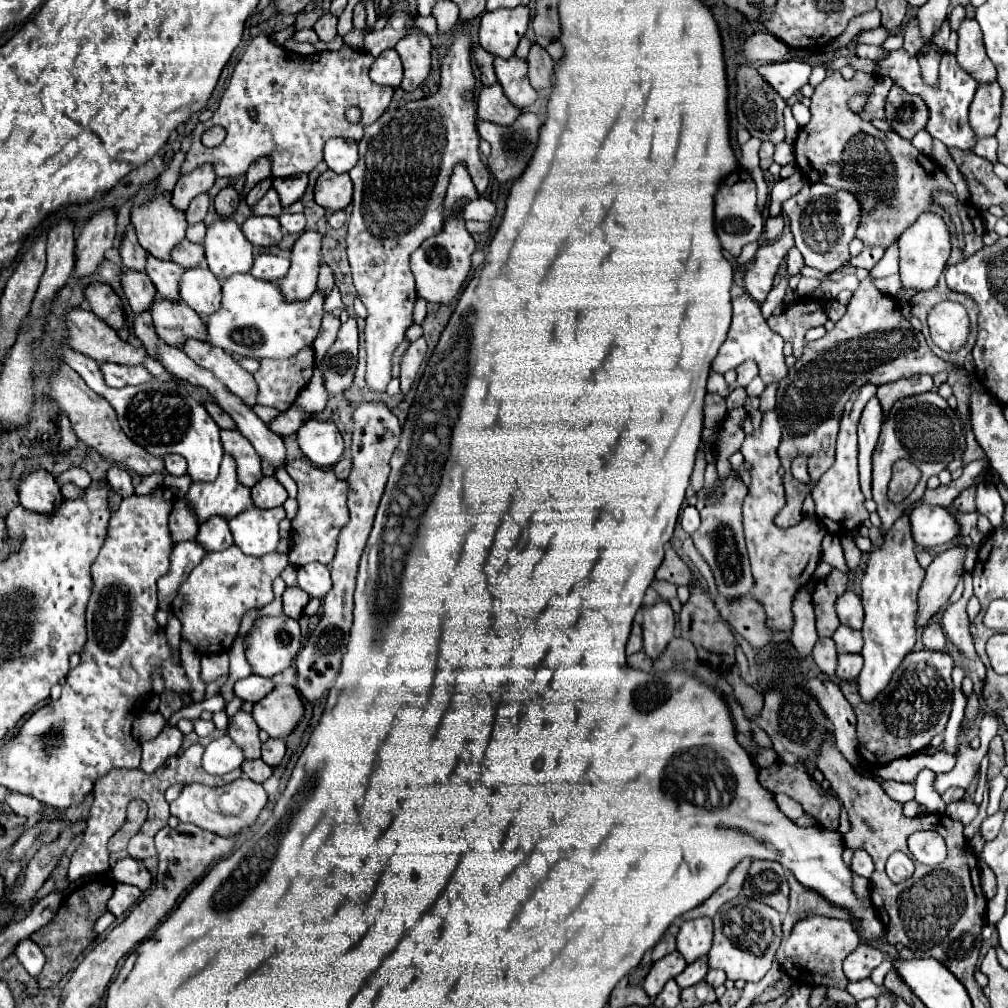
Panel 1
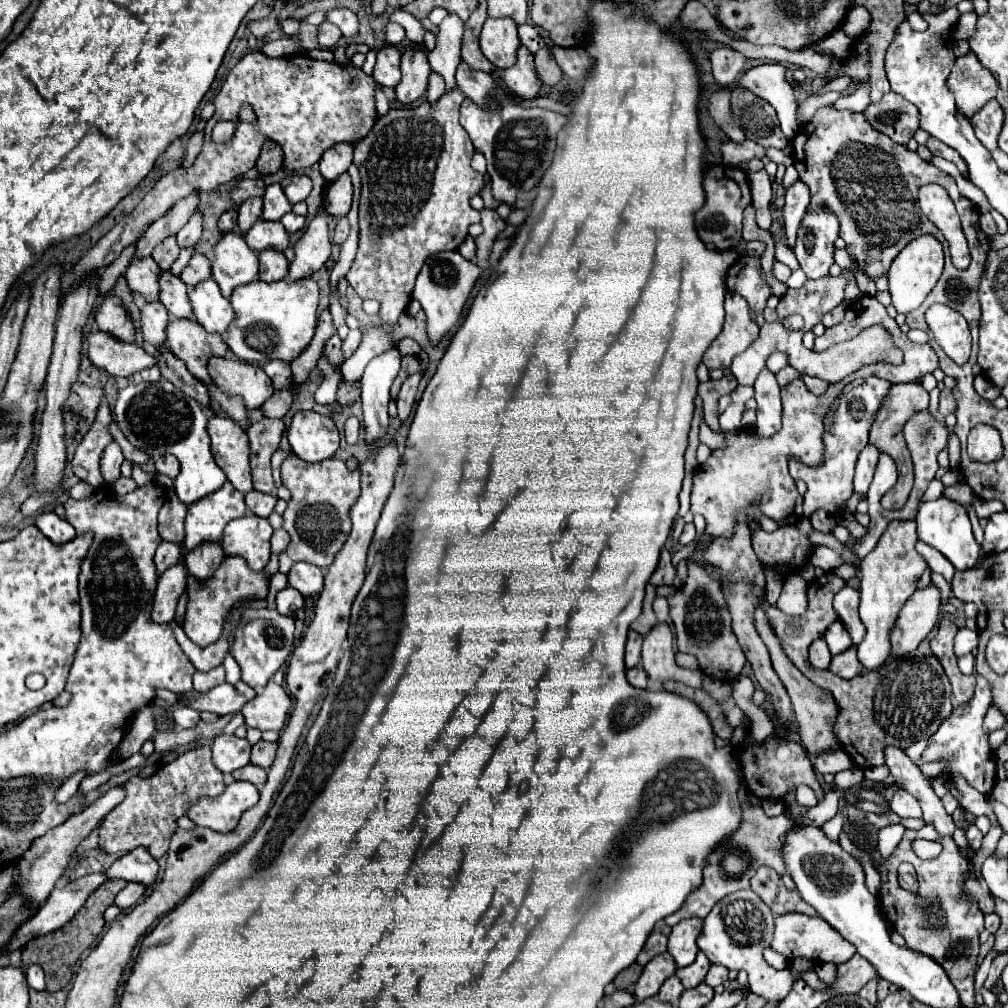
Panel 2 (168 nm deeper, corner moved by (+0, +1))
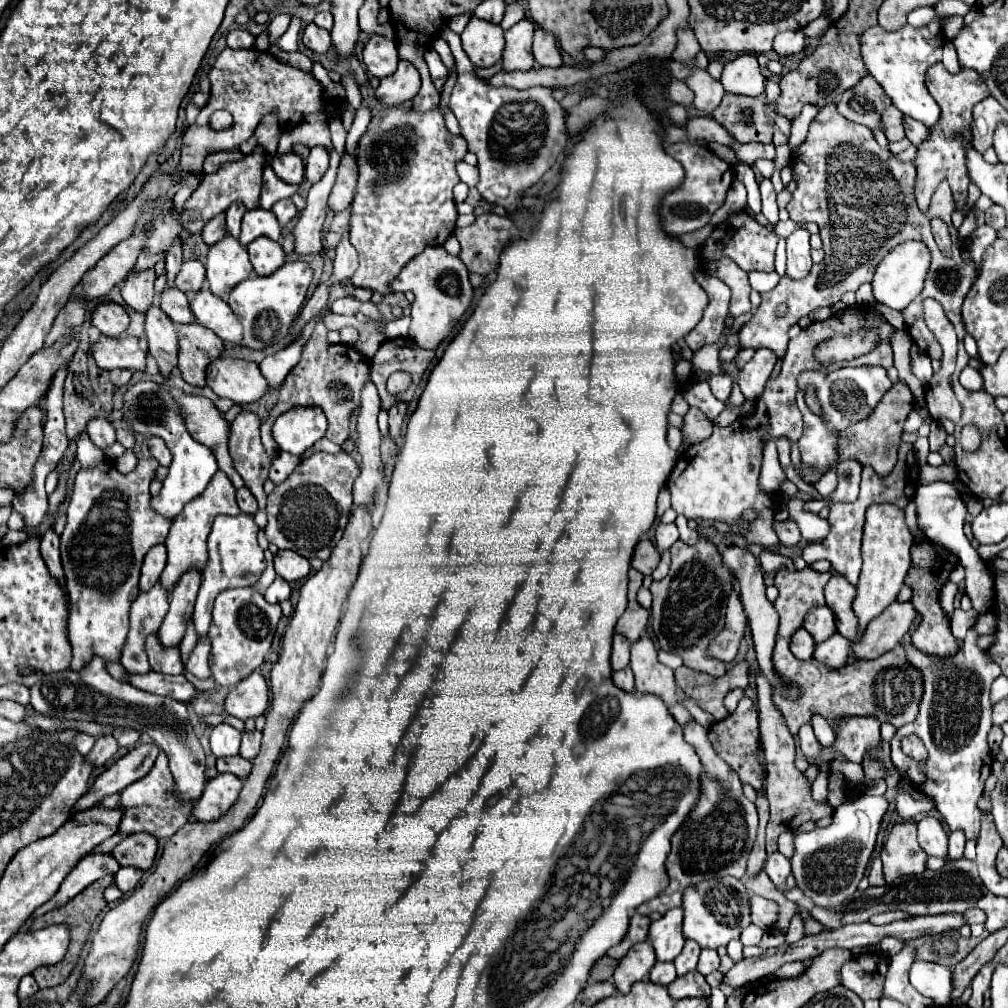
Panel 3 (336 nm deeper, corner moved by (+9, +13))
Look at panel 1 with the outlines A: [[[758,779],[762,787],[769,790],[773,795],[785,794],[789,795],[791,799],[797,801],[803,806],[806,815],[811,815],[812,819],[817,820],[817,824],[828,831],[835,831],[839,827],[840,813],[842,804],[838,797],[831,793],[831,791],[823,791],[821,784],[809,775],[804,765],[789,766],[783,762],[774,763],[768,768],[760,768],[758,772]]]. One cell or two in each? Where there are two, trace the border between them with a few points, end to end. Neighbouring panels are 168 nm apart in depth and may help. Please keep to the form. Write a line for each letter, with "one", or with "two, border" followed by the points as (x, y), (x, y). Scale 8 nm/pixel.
A: one

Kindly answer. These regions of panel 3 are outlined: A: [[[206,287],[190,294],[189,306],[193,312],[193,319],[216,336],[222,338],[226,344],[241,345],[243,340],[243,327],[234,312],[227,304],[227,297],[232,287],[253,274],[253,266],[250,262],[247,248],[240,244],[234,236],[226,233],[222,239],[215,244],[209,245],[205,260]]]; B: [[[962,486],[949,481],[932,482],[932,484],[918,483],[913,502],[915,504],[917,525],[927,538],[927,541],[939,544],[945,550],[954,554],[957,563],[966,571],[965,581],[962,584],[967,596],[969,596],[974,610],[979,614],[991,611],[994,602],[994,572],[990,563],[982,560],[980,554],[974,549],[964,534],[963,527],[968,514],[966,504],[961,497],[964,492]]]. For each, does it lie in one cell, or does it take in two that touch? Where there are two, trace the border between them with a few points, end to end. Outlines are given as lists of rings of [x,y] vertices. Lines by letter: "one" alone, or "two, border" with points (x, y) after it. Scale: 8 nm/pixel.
A: two, border (206, 285), (215, 295), (225, 300)
B: one

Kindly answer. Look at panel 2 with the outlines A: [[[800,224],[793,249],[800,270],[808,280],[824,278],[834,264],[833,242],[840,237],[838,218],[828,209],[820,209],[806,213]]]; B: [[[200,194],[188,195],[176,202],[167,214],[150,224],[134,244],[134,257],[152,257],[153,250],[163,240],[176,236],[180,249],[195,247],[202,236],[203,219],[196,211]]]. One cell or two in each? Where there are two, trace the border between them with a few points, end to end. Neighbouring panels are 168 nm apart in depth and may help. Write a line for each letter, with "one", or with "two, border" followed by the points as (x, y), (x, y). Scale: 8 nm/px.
A: one
B: two, border (196, 212), (187, 219), (176, 235)

